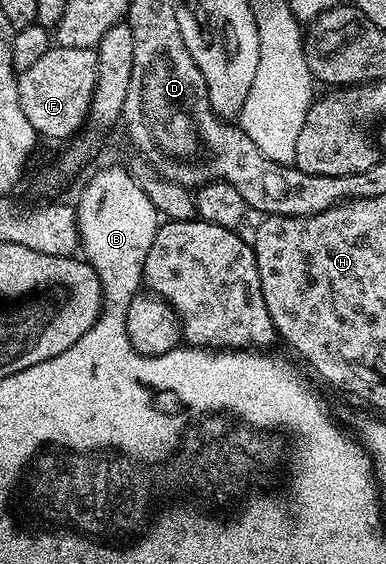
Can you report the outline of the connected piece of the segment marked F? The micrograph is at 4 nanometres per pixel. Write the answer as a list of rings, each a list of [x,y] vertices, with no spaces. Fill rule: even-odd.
[[[50,46],[43,58],[20,72],[19,106],[23,106],[23,114],[27,114],[27,122],[31,122],[38,137],[68,141],[82,131],[93,101],[96,77],[97,53],[92,48]]]

